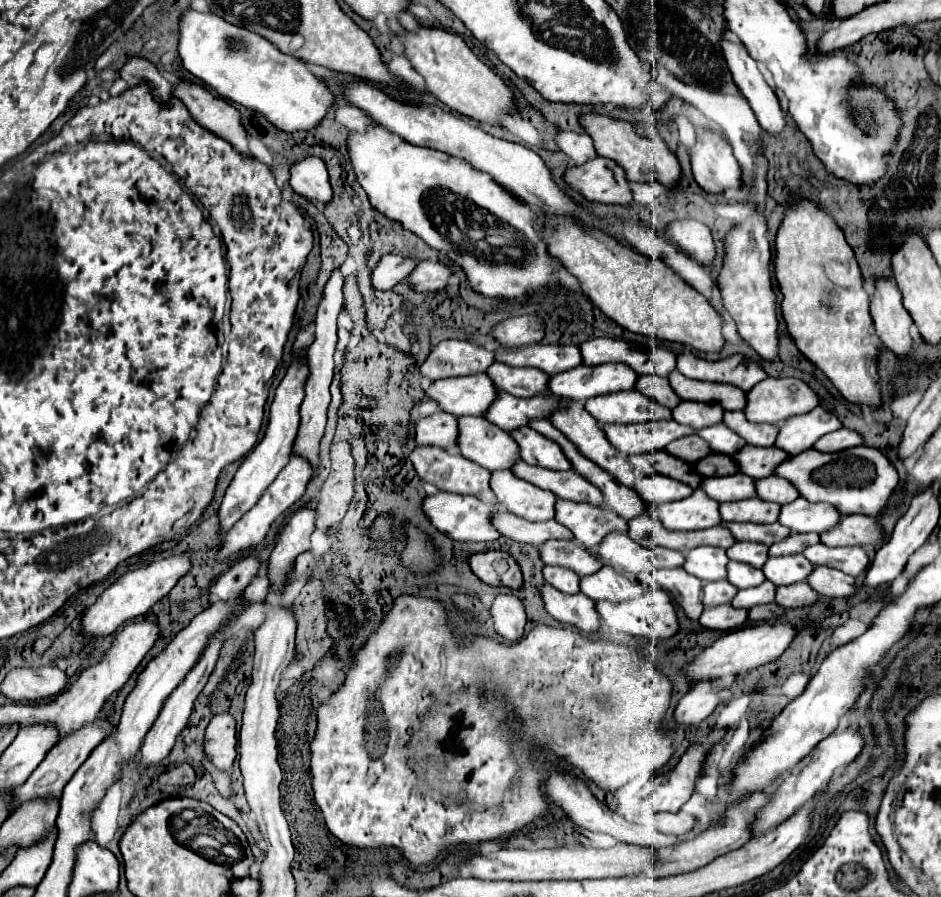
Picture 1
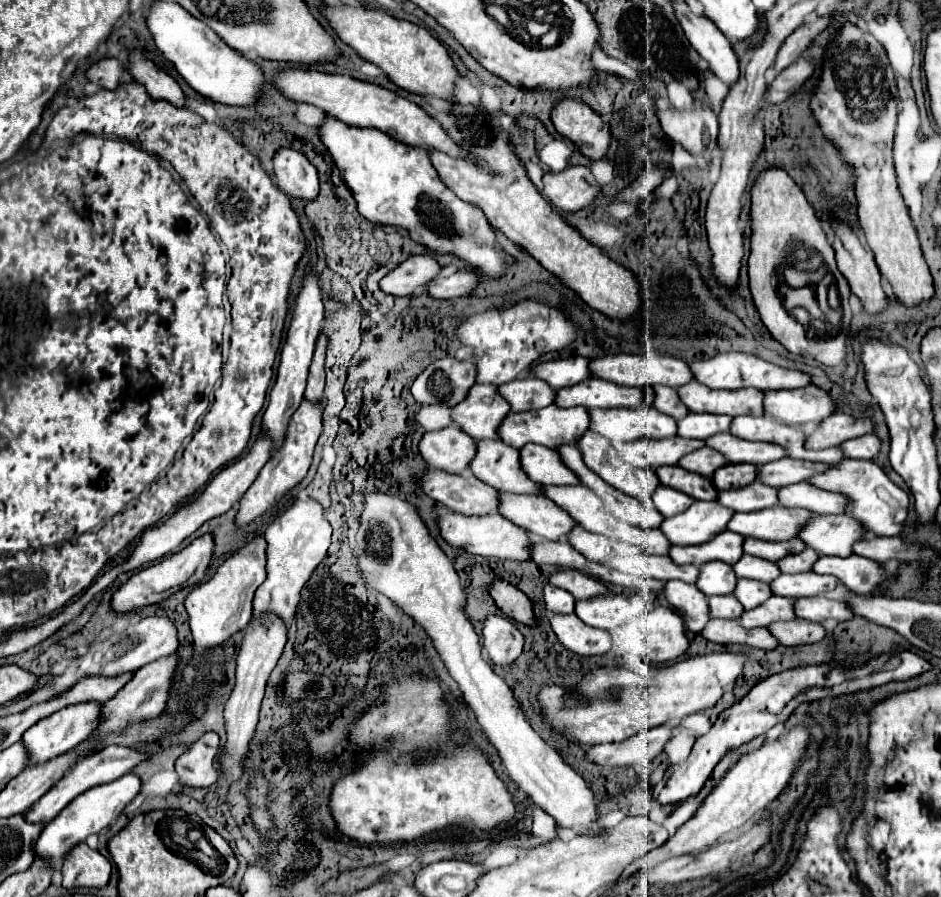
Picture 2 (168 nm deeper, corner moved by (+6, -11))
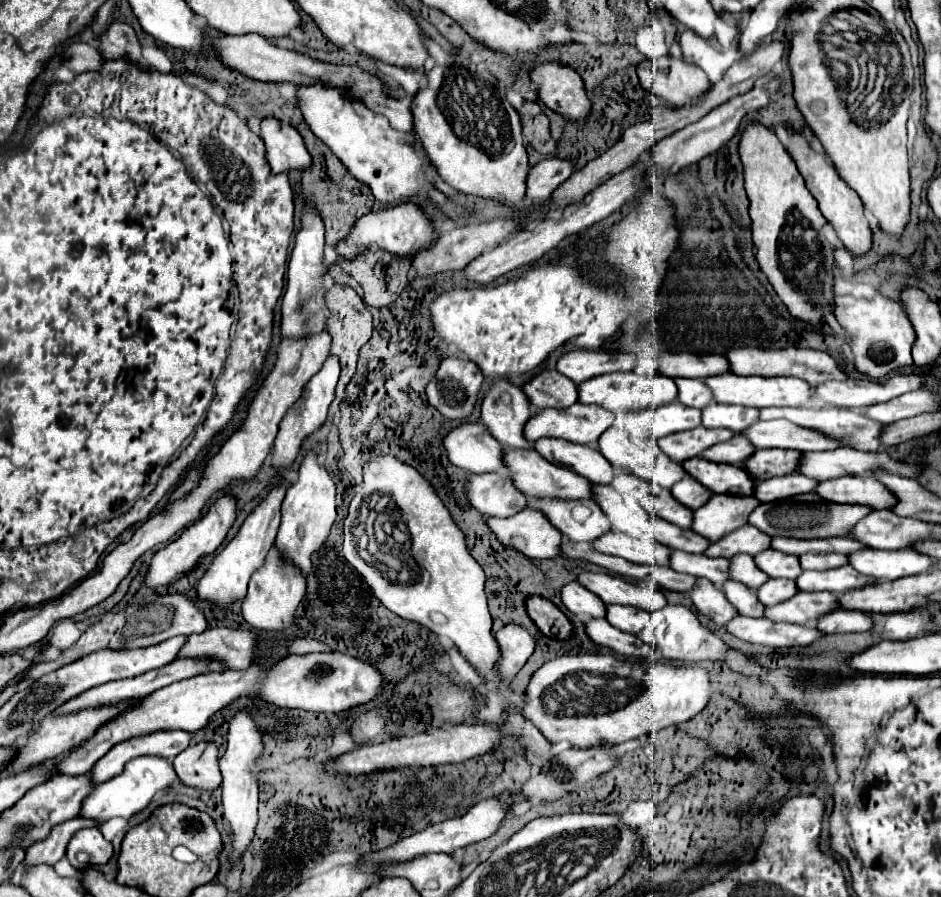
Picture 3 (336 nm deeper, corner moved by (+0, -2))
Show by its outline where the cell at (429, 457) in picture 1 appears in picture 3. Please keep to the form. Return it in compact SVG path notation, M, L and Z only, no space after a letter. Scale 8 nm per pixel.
M508 472L470 474L464 486L466 498L472 508L484 516L508 518L526 508L526 496L514 488Z

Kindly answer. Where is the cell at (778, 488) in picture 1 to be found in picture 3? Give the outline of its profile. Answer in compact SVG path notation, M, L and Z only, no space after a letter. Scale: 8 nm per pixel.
M844 476L836 480L824 480L818 482L814 494L826 502L860 504L876 510L890 508L896 502L894 496L886 490L886 486L882 486L878 480L872 480L872 476Z

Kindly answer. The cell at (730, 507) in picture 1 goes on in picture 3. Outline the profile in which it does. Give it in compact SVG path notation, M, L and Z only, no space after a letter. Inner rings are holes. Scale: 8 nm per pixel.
M806 494L802 496L806 498L804 502L796 502L796 498L788 498L788 500L780 500L780 502L770 502L770 504L760 504L752 516L748 518L748 522L752 526L756 526L758 530L766 532L768 536L790 536L790 538L826 538L826 536L840 536L846 532L846 528L854 526L856 520L860 520L860 516L866 516L870 512L870 508L866 506L844 506L840 510L840 514L836 516L834 522L830 522L830 512L828 512L828 504L830 502L822 502L818 496ZM810 520L812 520L812 534L810 534Z

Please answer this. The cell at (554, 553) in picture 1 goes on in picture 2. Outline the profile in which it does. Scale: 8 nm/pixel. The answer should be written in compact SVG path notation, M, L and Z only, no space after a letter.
M560 569L556 573L552 573L550 583L572 593L576 601L582 599L594 599L594 597L602 597L608 593L608 587L592 577L586 577L574 569Z

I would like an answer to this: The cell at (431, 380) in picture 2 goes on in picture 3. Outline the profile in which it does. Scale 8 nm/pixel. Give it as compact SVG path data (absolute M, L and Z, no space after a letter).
M456 356L442 358L434 378L426 384L428 404L434 406L448 420L466 420L472 414L472 408L474 408L482 382L484 382L484 376L480 374L478 366L472 364L470 360L460 360Z

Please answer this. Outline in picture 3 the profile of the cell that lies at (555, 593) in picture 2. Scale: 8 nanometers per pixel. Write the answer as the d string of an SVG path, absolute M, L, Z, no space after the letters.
M570 582L562 588L562 604L582 618L598 618L604 616L604 604L598 596L588 592L584 586Z

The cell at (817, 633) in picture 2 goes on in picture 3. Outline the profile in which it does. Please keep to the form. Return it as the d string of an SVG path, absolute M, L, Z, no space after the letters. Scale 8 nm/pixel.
M836 610L820 616L816 620L816 630L824 634L838 634L838 632L866 632L872 628L870 614L856 612L856 610Z

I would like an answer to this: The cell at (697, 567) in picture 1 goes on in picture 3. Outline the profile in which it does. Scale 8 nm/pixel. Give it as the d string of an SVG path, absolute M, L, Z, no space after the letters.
M736 554L730 558L728 578L746 584L752 590L756 590L760 584L764 584L768 580L768 576L764 572L760 572L760 568L756 568L752 556L748 556L748 554Z

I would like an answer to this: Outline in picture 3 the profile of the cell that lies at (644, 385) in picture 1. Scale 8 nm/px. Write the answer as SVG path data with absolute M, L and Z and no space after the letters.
M676 378L674 380L678 386L678 396L676 400L682 402L684 406L692 408L706 408L712 402L712 392L704 386L702 380L690 380L690 378Z

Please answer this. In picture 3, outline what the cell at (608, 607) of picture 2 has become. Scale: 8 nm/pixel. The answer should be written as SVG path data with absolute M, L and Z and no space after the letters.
M608 604L608 606L604 606L606 608L606 620L612 624L612 626L616 626L616 628L620 628L620 630L624 630L624 632L640 632L644 626L646 626L646 622L648 622L648 618L650 618L650 614L648 612L644 612L642 608L632 608L632 606L616 606L616 604Z

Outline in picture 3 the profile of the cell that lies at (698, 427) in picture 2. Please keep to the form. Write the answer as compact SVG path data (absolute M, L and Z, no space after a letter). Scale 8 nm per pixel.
M708 404L702 410L702 426L704 428L728 428L732 432L742 432L750 424L758 420L756 408L740 408L740 406L726 406L726 404Z

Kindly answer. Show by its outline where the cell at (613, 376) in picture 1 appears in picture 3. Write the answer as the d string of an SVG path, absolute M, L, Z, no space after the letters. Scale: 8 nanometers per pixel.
M614 372L602 374L592 380L584 380L578 388L578 400L582 404L598 404L610 412L626 412L626 410L642 410L642 408L656 408L668 404L676 398L676 384L668 376L652 374L652 376L636 376L632 372Z

